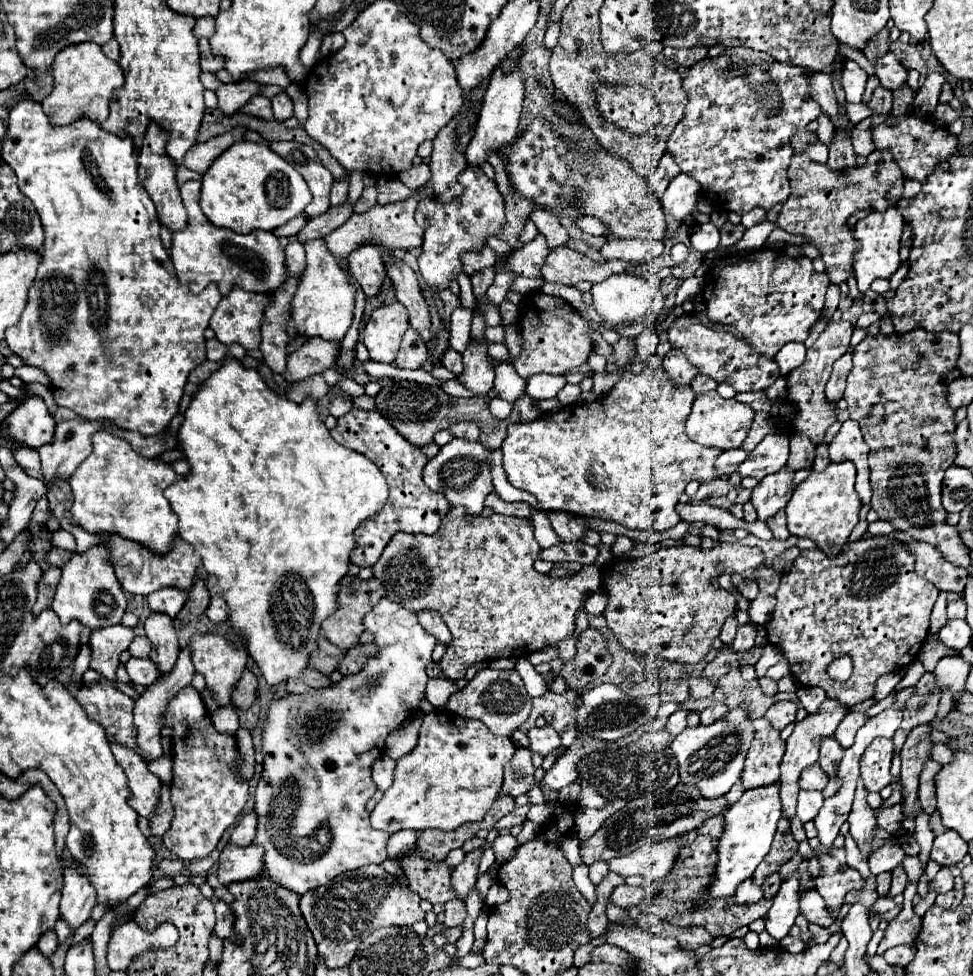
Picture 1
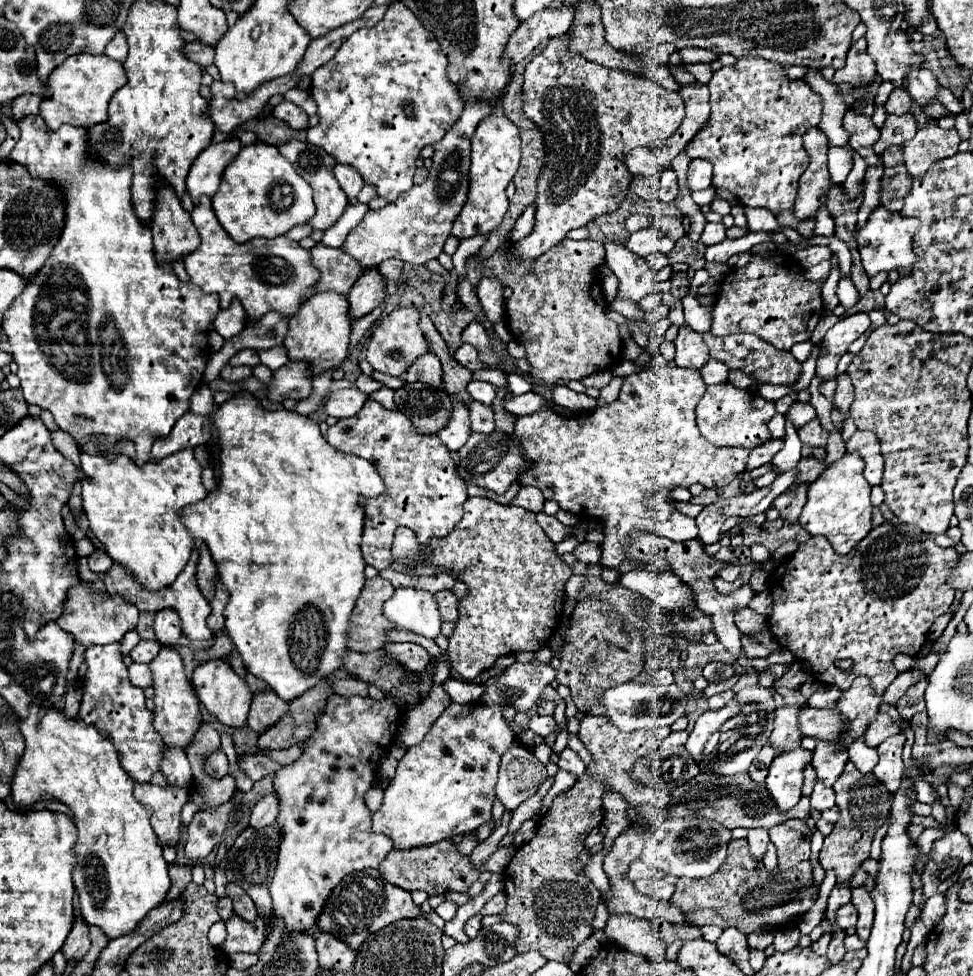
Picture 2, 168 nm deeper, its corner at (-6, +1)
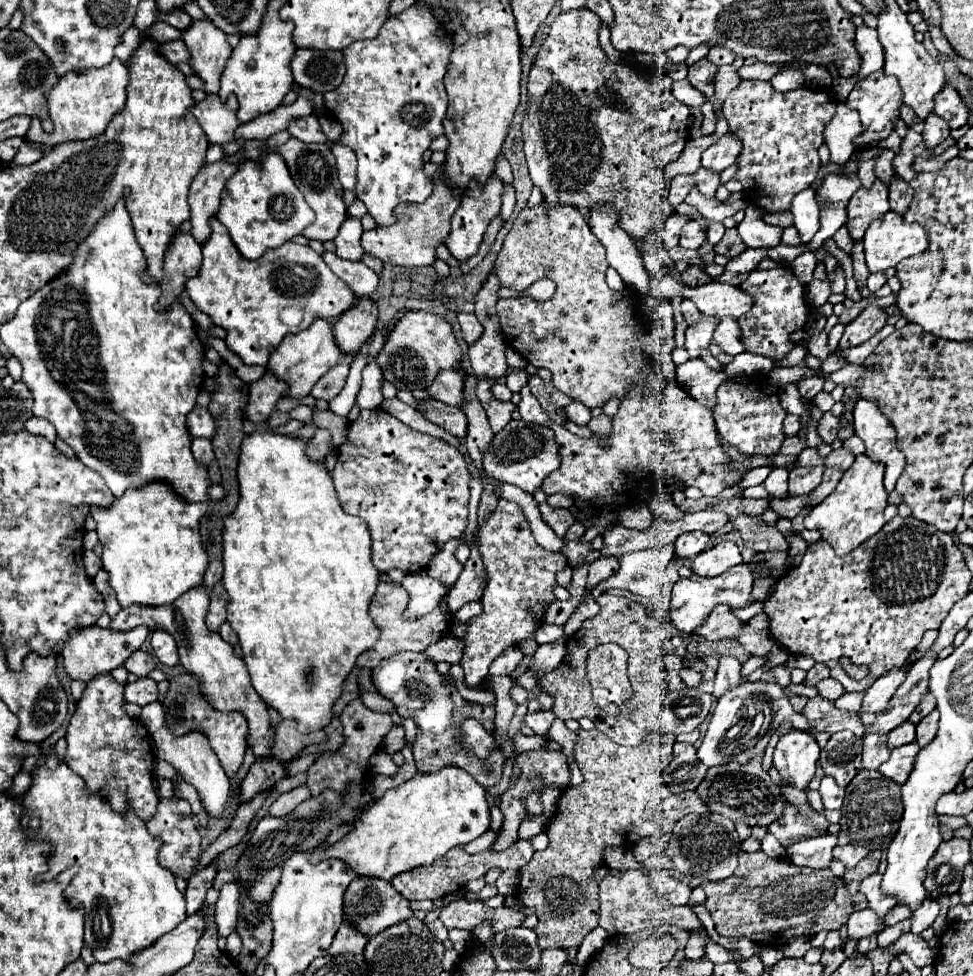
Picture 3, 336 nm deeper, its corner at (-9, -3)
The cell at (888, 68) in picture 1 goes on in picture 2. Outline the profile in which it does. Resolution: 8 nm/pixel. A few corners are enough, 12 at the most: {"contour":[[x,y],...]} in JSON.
{"contour":[[927,68],[907,76],[909,96],[921,106],[937,102],[939,80]]}

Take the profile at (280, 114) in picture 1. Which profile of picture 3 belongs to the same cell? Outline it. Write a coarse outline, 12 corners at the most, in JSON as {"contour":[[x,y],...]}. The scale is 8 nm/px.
{"contour":[[316,114],[292,118],[288,132],[302,142],[326,142]]}

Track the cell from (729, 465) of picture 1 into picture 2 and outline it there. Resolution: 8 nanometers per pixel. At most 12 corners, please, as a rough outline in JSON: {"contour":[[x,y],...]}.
{"contour":[[769,440],[749,454],[747,470],[771,462],[783,448],[781,440]]}

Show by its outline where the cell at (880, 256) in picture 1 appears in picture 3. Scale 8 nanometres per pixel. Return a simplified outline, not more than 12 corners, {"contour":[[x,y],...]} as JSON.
{"contour":[[886,212],[864,234],[870,272],[922,254],[922,226]]}

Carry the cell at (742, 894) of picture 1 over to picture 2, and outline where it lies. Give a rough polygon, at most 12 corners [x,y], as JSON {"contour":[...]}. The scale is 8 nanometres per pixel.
{"contour":[[767,828],[747,834],[751,854],[761,860],[769,844]]}

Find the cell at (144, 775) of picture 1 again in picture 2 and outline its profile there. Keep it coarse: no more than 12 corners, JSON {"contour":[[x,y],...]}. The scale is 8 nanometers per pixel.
{"contour":[[135,784],[147,806],[159,846],[181,840],[181,808],[189,790]]}

